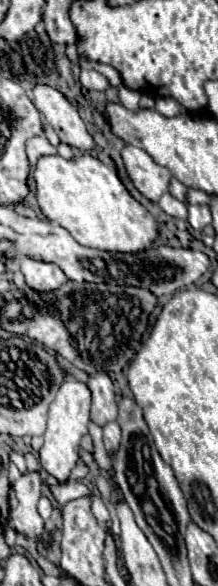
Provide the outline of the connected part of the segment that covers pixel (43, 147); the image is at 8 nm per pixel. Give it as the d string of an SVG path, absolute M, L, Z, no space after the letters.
M44 136L30 138L30 142L26 144L26 150L28 150L28 158L30 158L32 168L36 166L38 158L42 158L42 156L50 156L50 154L56 154L56 148L54 148Z

